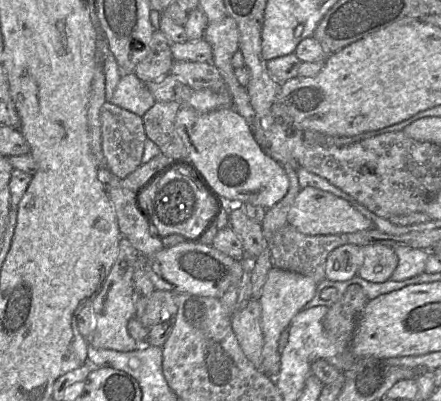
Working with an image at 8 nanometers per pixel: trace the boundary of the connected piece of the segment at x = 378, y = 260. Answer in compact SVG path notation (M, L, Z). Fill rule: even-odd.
M383 245L361 247L362 263L357 276L372 283L383 283L390 279L398 265L393 248Z

